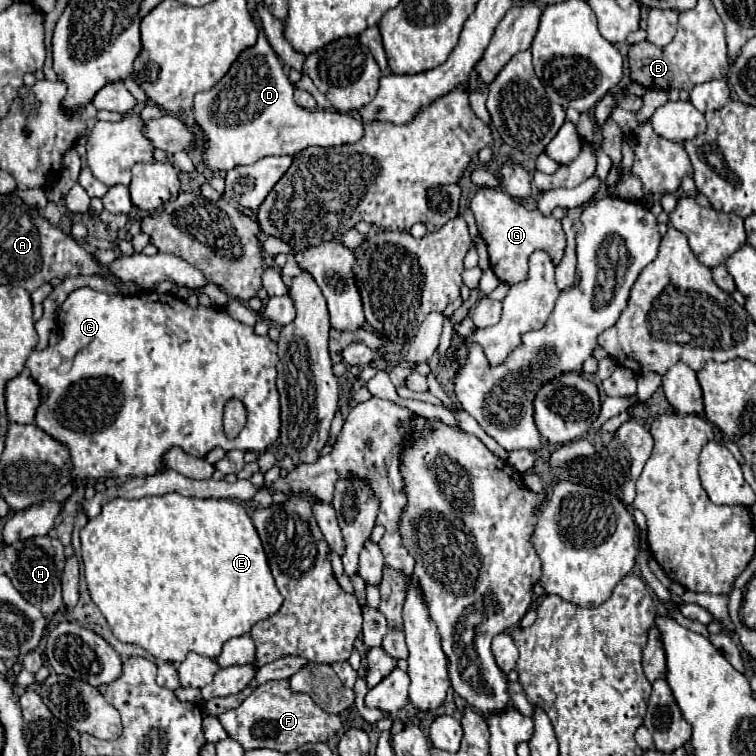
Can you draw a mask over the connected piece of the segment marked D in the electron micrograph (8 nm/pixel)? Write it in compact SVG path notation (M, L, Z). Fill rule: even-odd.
M263 31L259 35L257 43L239 55L239 59L227 71L227 75L213 89L195 95L193 117L195 117L197 127L203 133L203 143L201 143L203 163L213 173L229 171L239 165L251 165L267 155L297 155L299 151L303 151L309 145L333 147L333 145L355 143L363 135L363 123L353 119L347 113L307 111L293 101L293 85L285 77L281 61L277 57L277 53L271 49Z

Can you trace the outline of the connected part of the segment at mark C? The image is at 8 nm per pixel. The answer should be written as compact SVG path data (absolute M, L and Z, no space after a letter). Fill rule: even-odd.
M79 287L61 305L59 329L61 329L61 341L55 345L49 345L45 351L31 353L27 359L27 369L31 371L31 379L41 387L41 397L43 397L45 407L49 407L47 409L49 415L67 429L73 429L73 431L83 429L83 433L89 437L89 461L91 463L89 461L73 463L73 473L71 473L73 487L83 487L87 481L97 481L103 477L105 479L107 477L113 477L113 479L117 479L117 477L151 477L155 473L161 473L163 457L173 447L181 447L187 455L205 459L205 455L215 447L223 447L227 451L239 449L239 451L263 453L267 447L271 447L279 441L279 393L275 389L277 343L271 341L269 335L255 335L253 327L239 323L225 309L205 307L205 305L199 305L197 309L193 309L175 295L157 295L155 291L143 291L141 295L139 293L109 295L109 293L93 291L89 287ZM229 399L239 399L247 409L247 423L235 439L225 437L225 431L223 431L223 409Z

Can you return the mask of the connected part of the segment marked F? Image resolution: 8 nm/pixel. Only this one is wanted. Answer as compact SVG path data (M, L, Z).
M287 679L283 681L267 681L255 689L239 709L225 711L217 717L225 727L227 735L243 745L243 749L275 749L281 753L289 753L305 743L327 743L341 729L341 717L325 713L307 697L305 693L295 693Z

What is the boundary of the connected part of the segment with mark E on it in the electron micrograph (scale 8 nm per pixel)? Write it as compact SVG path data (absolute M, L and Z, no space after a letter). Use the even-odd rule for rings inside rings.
M179 493L155 495L155 497L143 497L143 499L121 499L119 497L119 499L105 503L103 511L97 517L89 519L89 523L81 529L81 545L83 545L85 581L87 581L91 599L99 607L103 617L107 619L113 635L123 643L143 647L147 653L151 653L153 657L157 657L161 661L179 665L185 661L185 655L189 651L195 651L201 657L215 659L215 657L219 657L225 641L249 633L257 621L263 621L265 617L271 617L273 613L277 613L283 603L283 597L275 587L275 581L273 581L265 551L261 545L261 539L257 535L257 529L255 529L251 517L247 515L247 511L243 509L243 505L235 503L231 499L195 499L195 497L181 497Z

